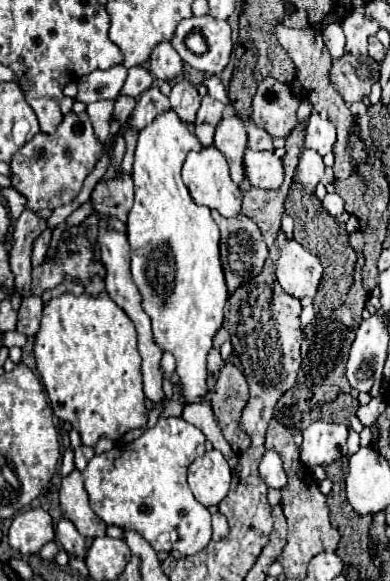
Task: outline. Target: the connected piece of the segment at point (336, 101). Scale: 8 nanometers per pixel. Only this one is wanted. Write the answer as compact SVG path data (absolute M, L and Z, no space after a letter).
M281 23L275 27L275 35L279 39L279 43L283 45L283 49L289 53L289 57L295 63L297 69L297 79L305 91L305 95L309 97L309 101L313 103L315 111L325 113L329 117L329 121L335 125L337 129L337 139L347 139L349 129L353 125L353 115L349 111L349 107L345 105L343 97L337 93L337 89L331 85L329 81L329 71L331 71L331 55L323 43L321 31L311 29L311 27L303 27L303 29L287 29Z

